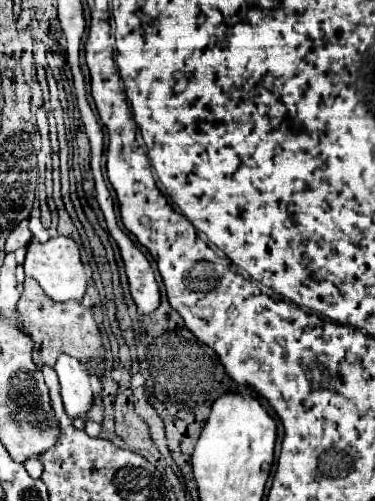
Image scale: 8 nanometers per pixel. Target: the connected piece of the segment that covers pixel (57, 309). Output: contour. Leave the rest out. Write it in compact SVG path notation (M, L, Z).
M25 278L25 292L21 294L17 302L17 314L23 318L21 326L31 336L35 348L33 348L33 362L37 368L43 366L55 366L59 354L69 354L77 360L81 360L87 366L87 372L103 378L105 374L105 352L101 342L101 328L97 326L93 318L93 310L89 306L83 306L83 302L53 302L47 298L43 288L35 284L35 280Z

